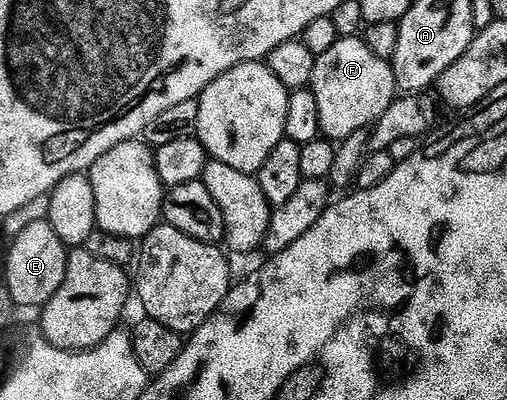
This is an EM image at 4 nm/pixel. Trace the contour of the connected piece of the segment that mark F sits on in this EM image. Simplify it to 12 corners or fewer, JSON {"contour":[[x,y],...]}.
{"contour":[[360,36],[319,55],[322,134],[340,143],[399,97],[390,62]]}

